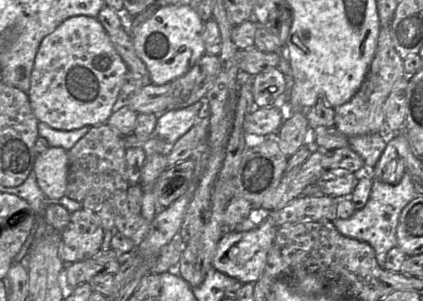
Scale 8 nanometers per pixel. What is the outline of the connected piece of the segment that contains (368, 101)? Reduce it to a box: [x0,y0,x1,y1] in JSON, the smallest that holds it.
[334,26,406,138]

